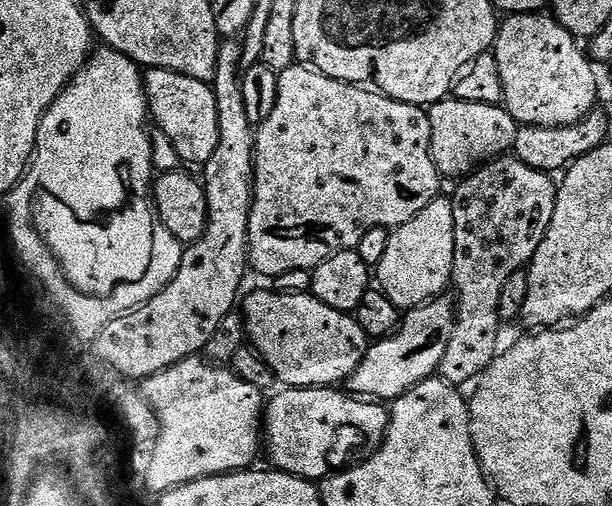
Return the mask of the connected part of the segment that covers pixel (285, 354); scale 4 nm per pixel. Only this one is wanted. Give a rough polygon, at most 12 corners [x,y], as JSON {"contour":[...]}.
{"contour":[[306,291],[251,292],[245,332],[289,388],[350,381],[369,337]]}

